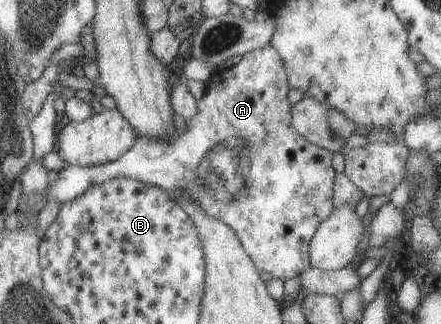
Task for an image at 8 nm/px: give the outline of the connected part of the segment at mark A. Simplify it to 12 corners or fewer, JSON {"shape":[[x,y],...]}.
{"shape":[[270,44],[219,69],[186,132],[65,165],[34,216],[118,176],[186,192],[259,272],[311,267],[333,153],[292,126]]}

